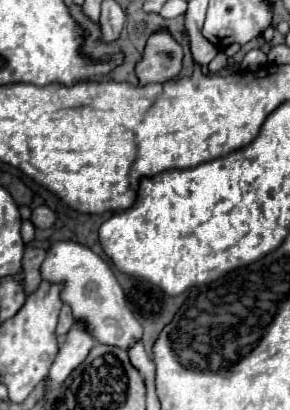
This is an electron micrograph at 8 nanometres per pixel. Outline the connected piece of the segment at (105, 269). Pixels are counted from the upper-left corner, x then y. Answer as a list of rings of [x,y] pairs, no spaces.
[[[73,241],[55,243],[47,251],[47,257],[41,265],[41,275],[51,283],[59,283],[59,281],[65,283],[61,299],[67,305],[71,305],[77,321],[87,323],[87,329],[99,343],[127,349],[131,343],[141,339],[143,329],[139,321],[133,317],[133,313],[129,311],[121,285],[117,283],[109,265],[85,245]]]

